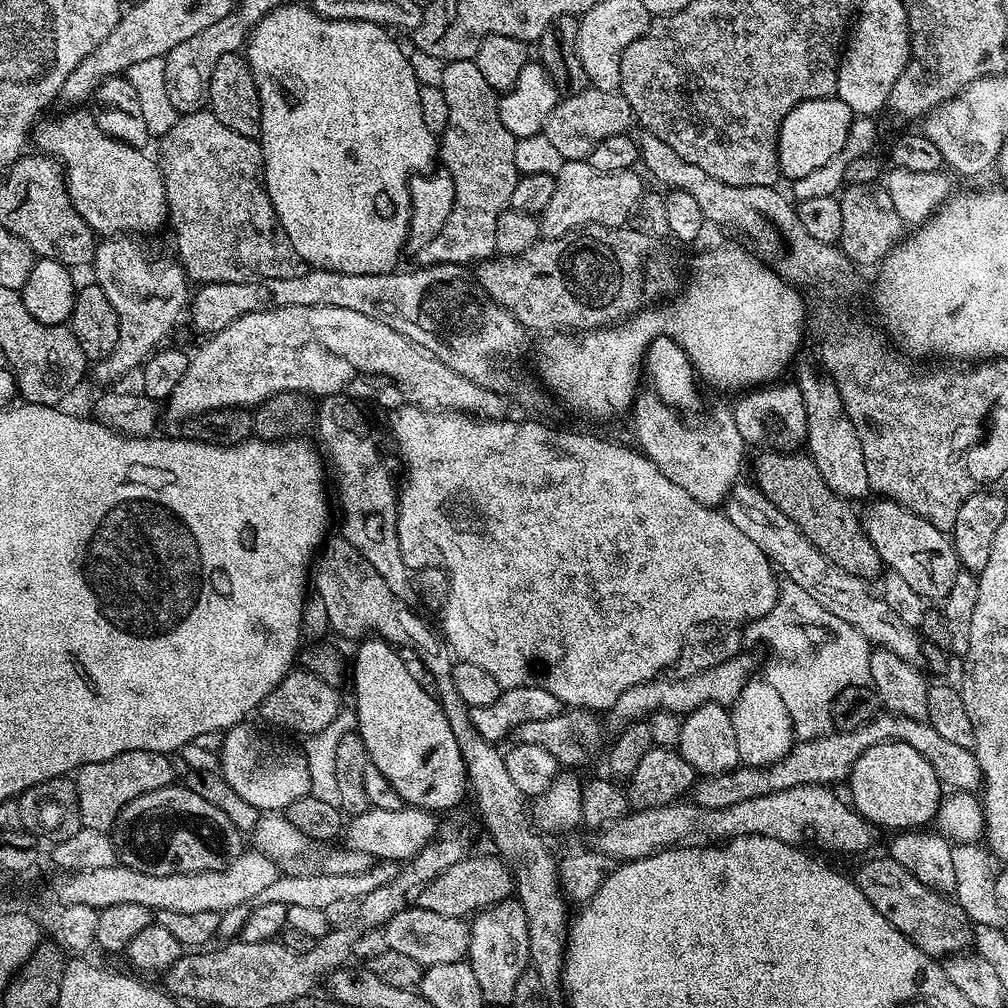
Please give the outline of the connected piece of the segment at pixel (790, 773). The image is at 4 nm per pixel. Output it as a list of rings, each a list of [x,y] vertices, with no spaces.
[[[884,710],[873,716],[864,725],[849,732],[832,730],[813,740],[793,743],[792,749],[773,764],[767,764],[761,768],[738,766],[733,772],[700,776],[692,785],[690,796],[694,803],[703,808],[725,808],[734,806],[734,802],[762,798],[762,794],[774,794],[778,790],[790,790],[794,786],[803,784],[836,786],[839,780],[840,783],[847,781],[848,776],[852,773],[854,762],[858,762],[858,758],[870,746],[890,742],[914,746],[914,750],[918,750],[918,754],[922,754],[922,758],[926,758],[926,762],[930,762],[930,766],[934,766],[934,774],[938,774],[941,785],[945,789],[973,794],[981,791],[984,775],[978,766],[978,758],[973,749],[958,746],[956,743],[942,738],[942,734],[938,734],[938,730],[934,730],[934,726],[930,726],[927,720],[906,718]]]

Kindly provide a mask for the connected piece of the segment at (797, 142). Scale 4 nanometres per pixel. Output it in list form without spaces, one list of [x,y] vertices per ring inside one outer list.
[[[835,96],[807,100],[794,106],[794,110],[786,114],[780,127],[778,162],[781,177],[794,181],[806,178],[806,174],[814,174],[818,166],[826,166],[826,162],[830,162],[830,158],[834,158],[834,154],[838,154],[838,150],[846,146],[846,138],[850,134],[853,119],[854,114],[850,106],[846,106],[846,102],[837,100]]]

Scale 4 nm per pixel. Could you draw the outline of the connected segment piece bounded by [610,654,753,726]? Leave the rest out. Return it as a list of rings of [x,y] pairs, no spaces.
[[[744,654],[735,656],[732,660],[722,662],[708,670],[702,670],[693,676],[671,678],[672,680],[657,678],[648,680],[645,684],[630,686],[612,704],[610,715],[617,720],[617,725],[623,726],[639,721],[641,718],[647,717],[648,713],[656,712],[660,708],[664,708],[668,712],[687,714],[702,704],[731,706],[738,698],[742,686],[753,675],[752,664],[746,656]]]

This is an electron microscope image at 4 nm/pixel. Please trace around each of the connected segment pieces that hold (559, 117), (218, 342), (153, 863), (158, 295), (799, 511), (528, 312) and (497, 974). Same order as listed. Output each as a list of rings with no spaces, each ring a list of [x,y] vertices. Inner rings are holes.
[[[590,86],[585,92],[574,92],[560,98],[542,132],[558,150],[563,161],[587,160],[590,150],[594,150],[602,138],[625,134],[631,124],[634,124],[632,107],[624,96],[619,92],[607,92]]]
[[[282,304],[275,308],[261,308],[255,312],[247,312],[242,314],[236,320],[230,322],[230,326],[226,326],[221,332],[209,335],[208,340],[195,353],[194,351],[188,357],[188,369],[186,374],[182,374],[182,382],[178,382],[178,386],[174,386],[174,390],[168,396],[166,401],[166,412],[172,416],[180,416],[179,418],[197,416],[200,412],[209,412],[210,410],[218,410],[219,408],[247,408],[260,404],[263,400],[268,400],[274,394],[282,394],[283,392],[302,392],[309,394],[314,398],[331,398],[337,394],[343,393],[354,382],[354,378],[360,376],[360,366],[368,368],[368,370],[382,370],[388,372],[400,380],[404,380],[404,386],[410,388],[408,396],[412,398],[412,404],[415,400],[436,400],[440,404],[448,404],[452,406],[452,412],[467,414],[473,418],[483,418],[485,420],[495,420],[501,415],[500,404],[501,397],[496,393],[486,390],[482,386],[478,386],[470,378],[466,378],[462,374],[458,374],[454,370],[450,370],[450,366],[446,366],[438,358],[434,358],[434,354],[430,354],[430,350],[426,350],[422,346],[418,346],[418,342],[410,342],[410,338],[406,338],[402,334],[398,334],[394,330],[390,330],[390,326],[386,326],[381,320],[374,318],[366,318],[366,314],[358,314],[358,310],[342,310],[334,306],[290,306]]]
[[[173,782],[167,788],[150,790],[134,798],[116,815],[110,833],[119,863],[130,870],[142,870],[142,874],[190,874],[191,872],[213,872],[227,866],[230,854],[241,851],[242,834],[211,802],[206,802],[194,790]]]
[[[121,234],[111,238],[104,238],[96,245],[96,256],[92,259],[92,266],[96,271],[96,284],[110,298],[110,306],[118,314],[120,329],[118,330],[118,346],[108,355],[106,360],[101,360],[91,369],[90,376],[97,380],[100,386],[112,386],[115,380],[123,378],[127,372],[135,373],[144,361],[165,343],[164,340],[172,332],[172,327],[180,320],[180,315],[185,315],[190,304],[190,281],[183,264],[172,260],[151,260],[148,252],[139,244],[139,239],[128,234]]]
[[[764,450],[759,455],[760,457],[756,460],[754,483],[757,488],[764,491],[766,498],[770,498],[770,502],[774,502],[774,506],[778,506],[778,510],[782,510],[782,514],[786,514],[786,518],[790,518],[790,522],[794,522],[798,526],[798,530],[802,530],[805,538],[831,564],[846,570],[846,574],[854,574],[859,580],[879,581],[882,576],[882,561],[878,550],[874,550],[874,542],[870,542],[870,538],[864,532],[861,517],[852,509],[855,507],[849,501],[843,500],[838,494],[834,494],[834,490],[830,490],[830,486],[826,486],[826,478],[822,478],[822,474],[818,474],[818,466],[814,466],[811,456],[800,450],[790,452]]]
[[[589,224],[587,228],[567,232],[562,238],[541,238],[520,256],[497,255],[483,261],[475,265],[474,275],[484,293],[505,308],[525,330],[537,328],[540,334],[552,334],[557,330],[606,328],[629,319],[641,307],[646,263],[644,247],[647,244],[650,244],[649,237],[631,226],[607,228]]]
[[[518,899],[499,900],[492,907],[471,917],[466,963],[474,970],[474,978],[478,978],[485,1005],[511,1005],[518,978],[524,976],[530,968],[529,950],[526,914]]]

